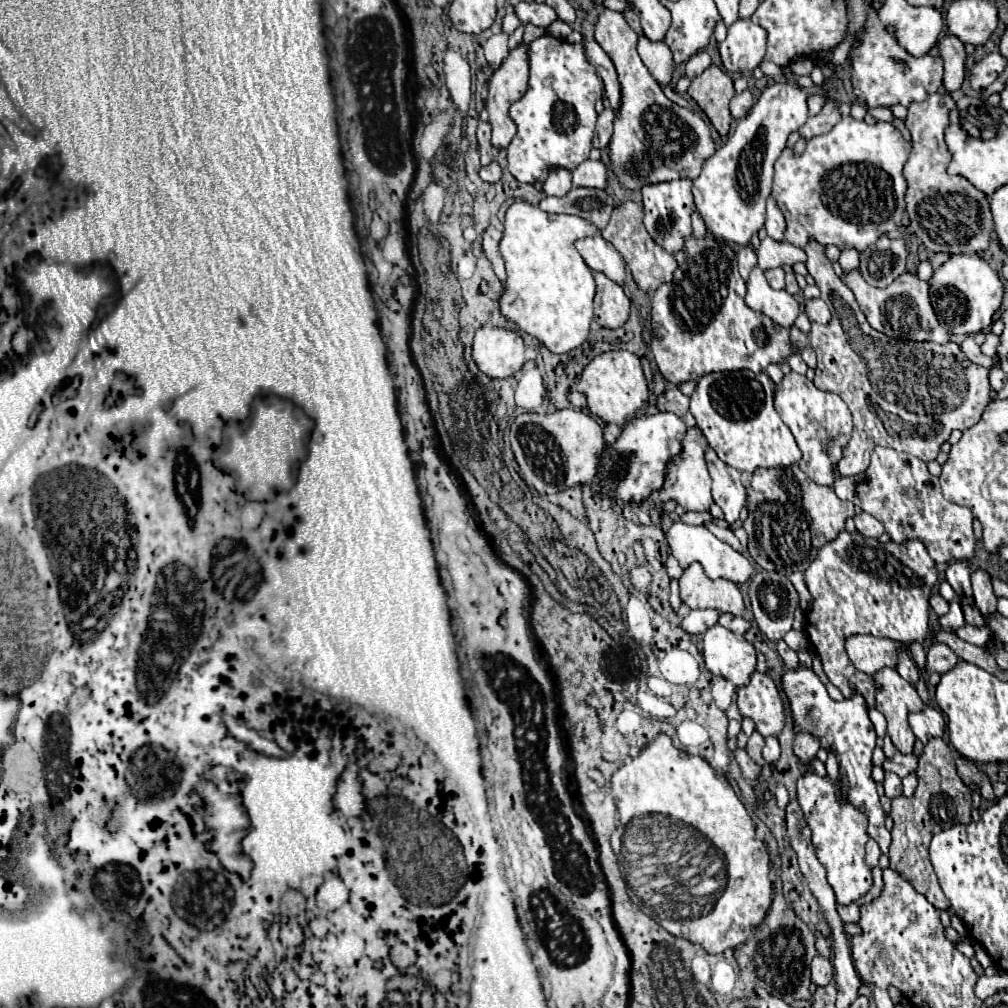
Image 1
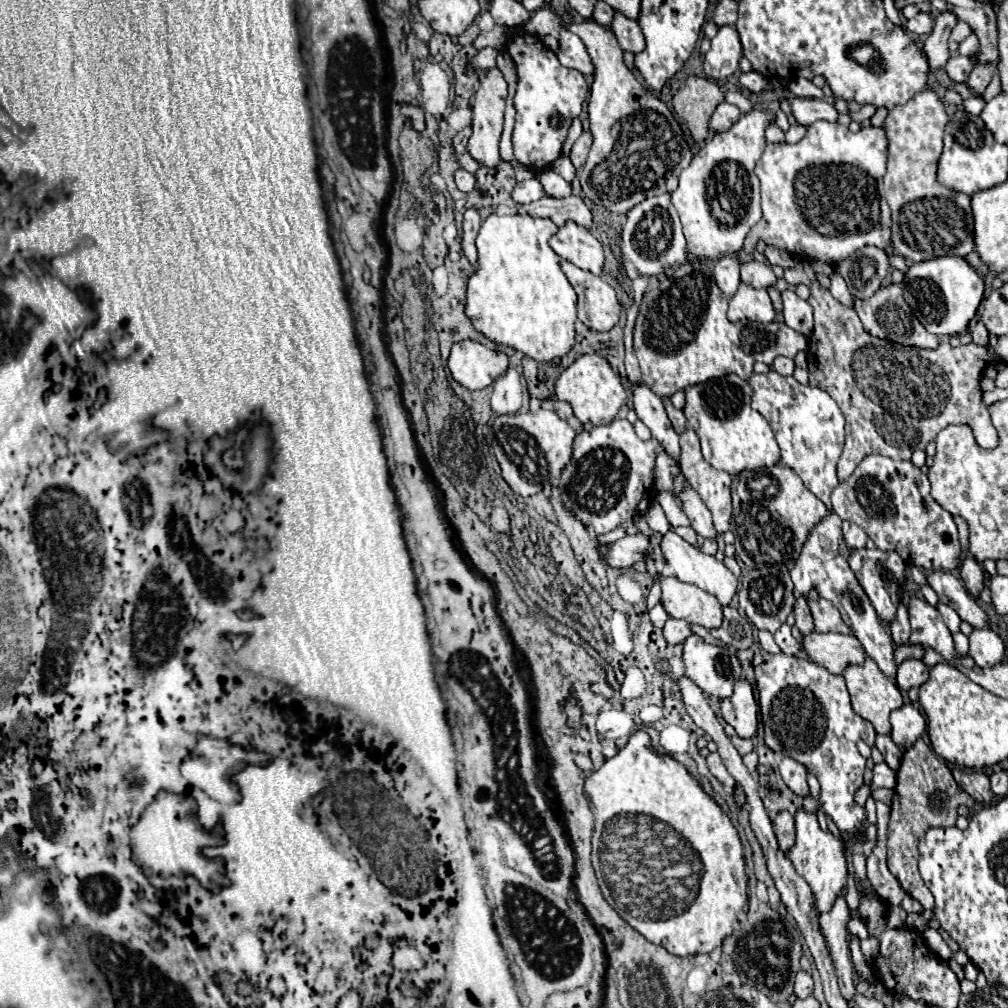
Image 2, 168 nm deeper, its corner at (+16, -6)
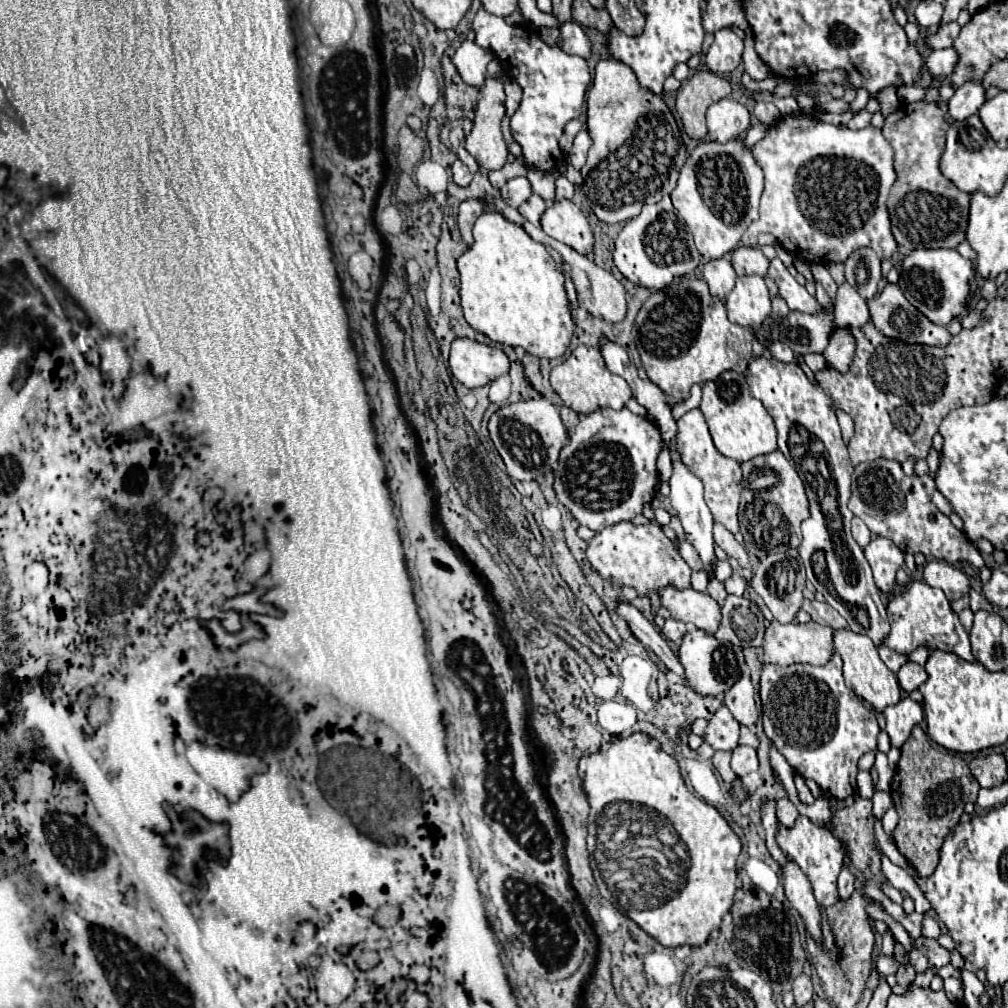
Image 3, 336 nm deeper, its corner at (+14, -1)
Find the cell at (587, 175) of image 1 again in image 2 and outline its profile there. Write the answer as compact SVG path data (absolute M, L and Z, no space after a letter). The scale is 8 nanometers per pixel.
M550 169L544 171L544 173L540 173L538 179L540 179L540 183L544 185L546 195L550 195L550 197L568 197L568 195L572 193L570 183L564 181L560 175L556 175L556 173L550 171Z

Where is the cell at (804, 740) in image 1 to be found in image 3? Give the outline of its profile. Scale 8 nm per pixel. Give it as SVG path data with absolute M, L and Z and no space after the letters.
M796 774L794 780L796 780L796 788L798 788L798 798L800 798L800 802L802 802L802 804L812 804L812 802L814 802L814 796L812 796L812 792L808 790L808 786L804 784L804 778Z

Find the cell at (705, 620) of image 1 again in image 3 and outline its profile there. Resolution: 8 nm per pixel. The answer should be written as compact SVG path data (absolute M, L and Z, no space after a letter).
M672 618L666 620L666 624L662 628L662 636L666 640L670 640L674 644L680 644L680 640L682 640L684 634L686 634L686 624L684 622L678 622L678 620L672 620Z

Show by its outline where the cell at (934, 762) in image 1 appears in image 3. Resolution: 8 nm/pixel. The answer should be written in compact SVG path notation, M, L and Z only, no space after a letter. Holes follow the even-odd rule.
M920 726L912 730L910 738L900 748L900 760L894 780L890 784L890 796L900 814L900 822L894 830L894 842L900 854L920 872L920 876L930 876L936 870L940 848L946 836L960 822L964 804L976 802L978 790L980 786L974 774L970 772L968 764L960 756L942 748L934 748L930 738L924 734ZM924 796L926 802L920 808Z

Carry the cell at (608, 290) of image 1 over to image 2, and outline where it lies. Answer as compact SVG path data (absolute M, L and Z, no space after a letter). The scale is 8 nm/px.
M562 261L562 271L578 295L578 319L588 329L610 331L620 319L620 303L614 289L568 261Z

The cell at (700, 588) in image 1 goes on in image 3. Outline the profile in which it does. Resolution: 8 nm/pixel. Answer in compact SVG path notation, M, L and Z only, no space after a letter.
M664 588L660 592L660 600L674 620L694 624L706 634L714 634L720 626L720 606L708 594L700 594L692 588L682 592L676 588Z

